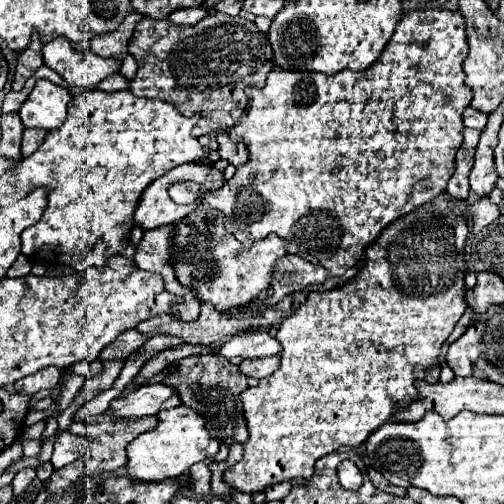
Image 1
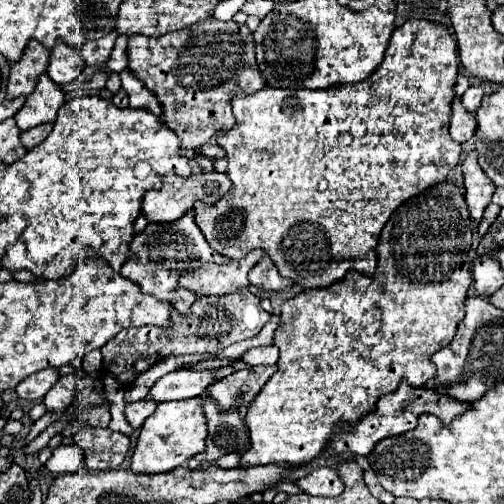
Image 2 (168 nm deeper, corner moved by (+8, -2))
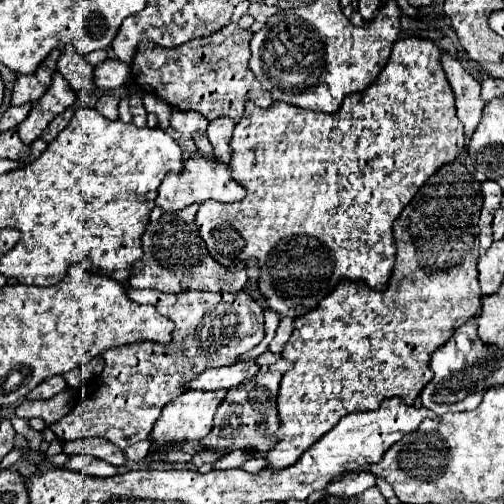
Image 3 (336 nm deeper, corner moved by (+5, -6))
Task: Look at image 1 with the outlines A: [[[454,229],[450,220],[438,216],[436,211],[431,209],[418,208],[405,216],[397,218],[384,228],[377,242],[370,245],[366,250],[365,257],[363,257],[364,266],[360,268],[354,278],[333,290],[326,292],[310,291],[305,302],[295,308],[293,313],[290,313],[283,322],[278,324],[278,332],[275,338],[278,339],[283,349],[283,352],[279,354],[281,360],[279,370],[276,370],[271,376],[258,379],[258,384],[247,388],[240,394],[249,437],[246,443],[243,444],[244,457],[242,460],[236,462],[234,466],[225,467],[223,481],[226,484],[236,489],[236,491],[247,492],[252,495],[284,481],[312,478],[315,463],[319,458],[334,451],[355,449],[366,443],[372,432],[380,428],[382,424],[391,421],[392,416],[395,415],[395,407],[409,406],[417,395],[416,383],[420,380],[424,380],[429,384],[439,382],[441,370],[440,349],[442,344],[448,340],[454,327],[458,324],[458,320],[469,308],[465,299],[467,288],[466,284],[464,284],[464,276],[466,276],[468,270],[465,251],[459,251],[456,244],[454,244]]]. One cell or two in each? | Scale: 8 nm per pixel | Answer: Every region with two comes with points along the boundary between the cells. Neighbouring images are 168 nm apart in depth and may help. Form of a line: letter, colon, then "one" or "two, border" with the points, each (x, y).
A: one

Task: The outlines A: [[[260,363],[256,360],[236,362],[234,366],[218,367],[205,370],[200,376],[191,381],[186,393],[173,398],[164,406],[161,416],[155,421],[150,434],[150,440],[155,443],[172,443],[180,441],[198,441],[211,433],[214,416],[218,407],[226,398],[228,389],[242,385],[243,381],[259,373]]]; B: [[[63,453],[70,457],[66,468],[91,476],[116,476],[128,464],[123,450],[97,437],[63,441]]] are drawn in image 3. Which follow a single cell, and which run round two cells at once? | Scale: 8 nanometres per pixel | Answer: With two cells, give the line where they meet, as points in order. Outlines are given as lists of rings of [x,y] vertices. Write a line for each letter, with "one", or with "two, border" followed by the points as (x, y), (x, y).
A: two, border (188, 387), (191, 389), (227, 389)
B: two, border (69, 456), (77, 453), (86, 453), (104, 459), (121, 469)

